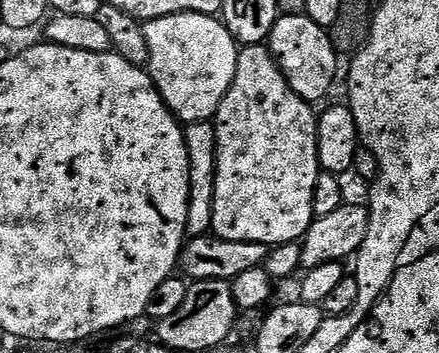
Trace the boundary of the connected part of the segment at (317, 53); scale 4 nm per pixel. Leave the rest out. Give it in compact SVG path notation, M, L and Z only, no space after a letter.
M308 16L278 17L277 23L267 39L269 51L273 53L273 59L283 72L287 84L304 102L310 104L324 103L329 93L333 90L333 81L337 78L337 61L339 55L329 39L329 30L326 27L315 24Z

